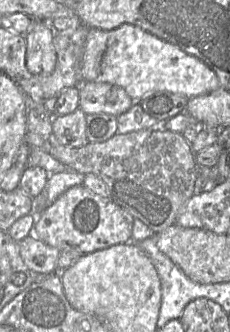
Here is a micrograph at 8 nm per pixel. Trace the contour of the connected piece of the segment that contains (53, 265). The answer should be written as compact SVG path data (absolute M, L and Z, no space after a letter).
M29 235L19 242L19 253L27 268L34 272L41 274L58 272L57 260L61 251L47 245L35 235Z

